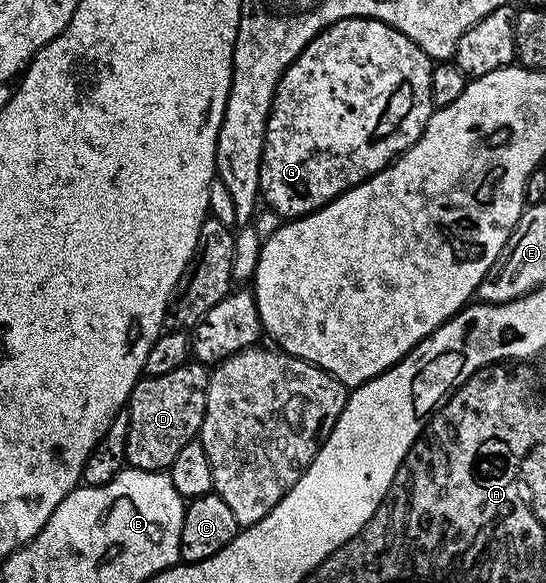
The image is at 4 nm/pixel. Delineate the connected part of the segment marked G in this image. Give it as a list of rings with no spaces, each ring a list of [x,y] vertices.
[[[342,19],[319,33],[284,72],[274,94],[260,165],[261,202],[287,220],[299,219],[393,163],[417,142],[435,110],[430,96],[431,66],[429,55],[379,19]]]

